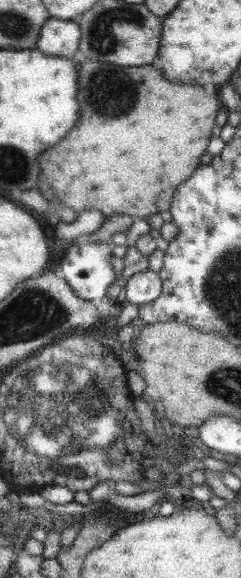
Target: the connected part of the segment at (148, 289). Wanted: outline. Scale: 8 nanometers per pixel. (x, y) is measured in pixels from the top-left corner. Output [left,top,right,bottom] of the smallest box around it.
[121,269,161,307]

